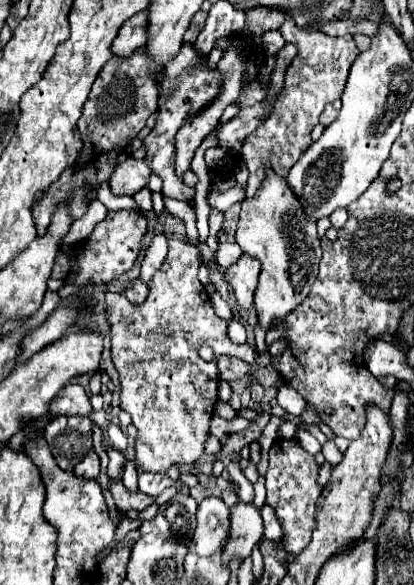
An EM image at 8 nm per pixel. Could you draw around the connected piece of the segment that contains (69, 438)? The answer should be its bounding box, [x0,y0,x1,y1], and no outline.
[45,416,93,470]

